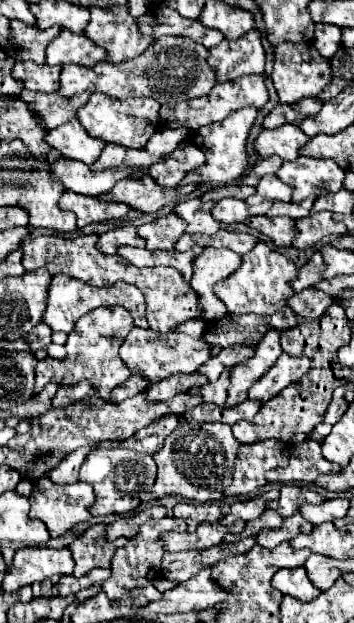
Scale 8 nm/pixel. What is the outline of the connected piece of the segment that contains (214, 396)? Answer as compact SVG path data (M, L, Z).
M228 370L222 372L222 376L214 382L214 384L206 384L202 386L198 392L202 396L204 402L210 402L210 404L216 404L216 406L222 406L226 402L226 390L228 390L228 384L230 384L230 376L228 376Z

